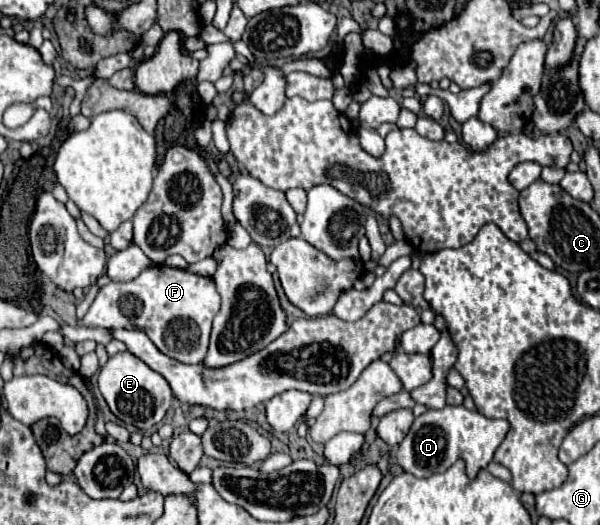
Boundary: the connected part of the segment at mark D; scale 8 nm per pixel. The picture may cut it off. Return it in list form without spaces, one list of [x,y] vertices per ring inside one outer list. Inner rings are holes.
[[[445,405],[439,411],[427,409],[423,415],[415,417],[409,433],[399,443],[397,463],[415,477],[429,477],[447,471],[455,459],[463,459],[467,463],[467,475],[473,479],[493,459],[507,431],[509,423],[505,419],[489,419],[477,411],[467,411],[463,405]]]

